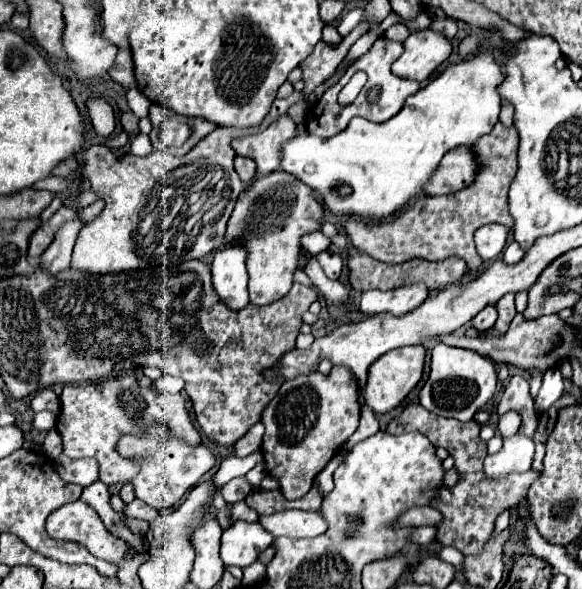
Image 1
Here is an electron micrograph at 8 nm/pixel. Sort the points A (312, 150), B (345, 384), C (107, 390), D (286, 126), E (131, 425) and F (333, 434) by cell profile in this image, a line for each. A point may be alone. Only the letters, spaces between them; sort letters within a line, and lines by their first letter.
A
B F
C E
D

